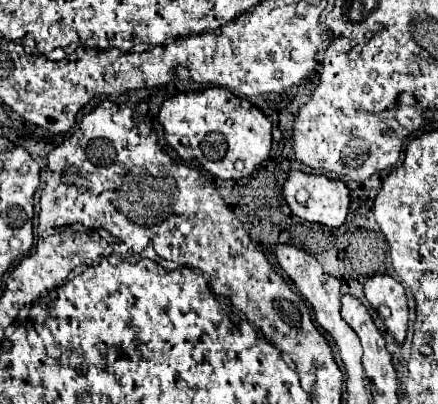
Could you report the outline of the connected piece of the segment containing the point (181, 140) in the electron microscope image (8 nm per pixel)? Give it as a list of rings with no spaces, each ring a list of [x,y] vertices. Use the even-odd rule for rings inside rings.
[[[211,87],[199,93],[177,93],[167,99],[159,109],[159,123],[167,145],[191,167],[211,173],[217,179],[241,179],[253,173],[253,169],[263,163],[271,151],[271,121],[249,101],[239,99],[231,91],[221,87]]]

